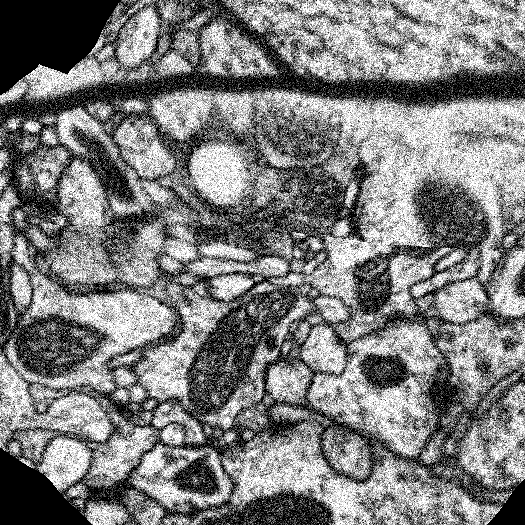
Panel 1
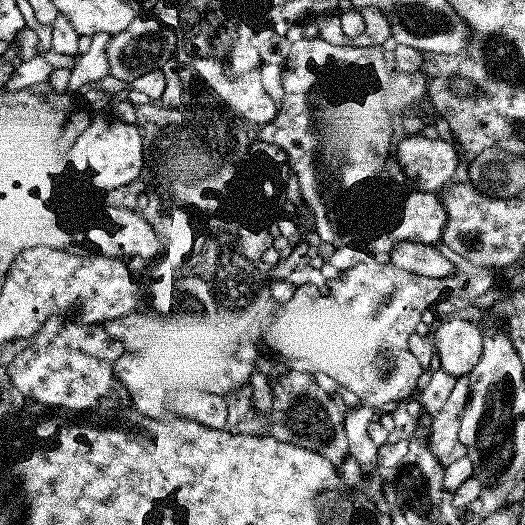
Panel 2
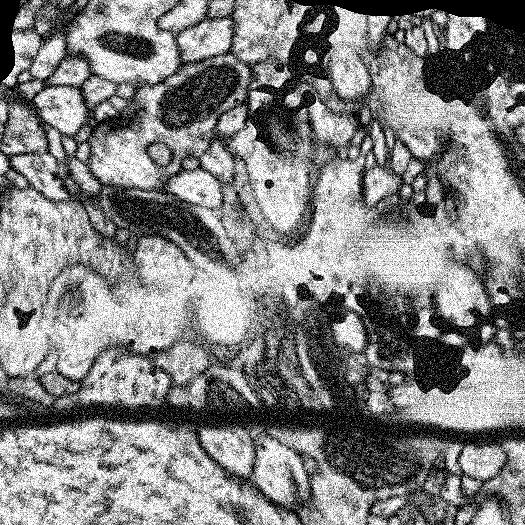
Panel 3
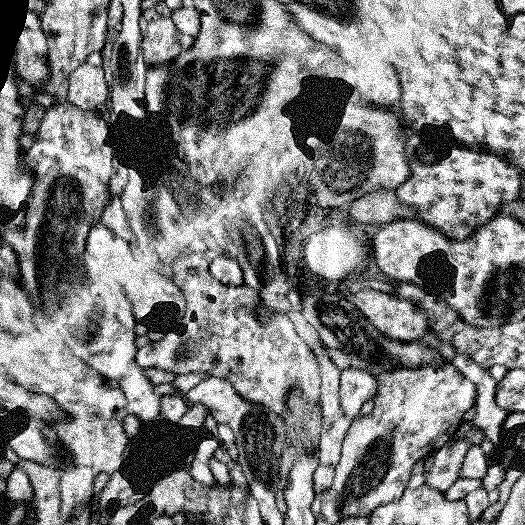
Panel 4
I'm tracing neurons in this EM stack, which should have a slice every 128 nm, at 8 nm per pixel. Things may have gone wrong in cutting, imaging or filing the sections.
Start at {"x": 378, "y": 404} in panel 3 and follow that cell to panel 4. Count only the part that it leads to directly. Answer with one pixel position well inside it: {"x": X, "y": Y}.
{"x": 149, "y": 208}

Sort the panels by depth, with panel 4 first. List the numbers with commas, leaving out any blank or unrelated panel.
4, 3, 1, 2

